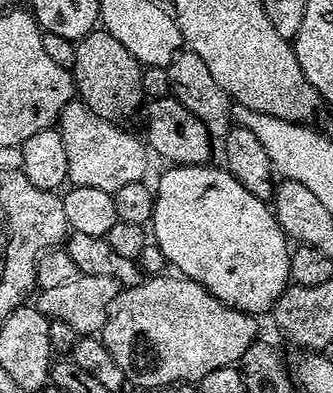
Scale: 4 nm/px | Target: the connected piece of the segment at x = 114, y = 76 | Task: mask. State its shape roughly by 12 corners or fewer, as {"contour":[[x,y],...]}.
{"contour":[[108,31],[75,43],[70,72],[97,117],[126,124],[144,68]]}

